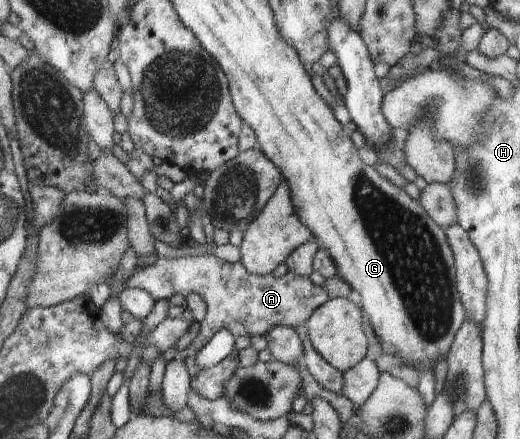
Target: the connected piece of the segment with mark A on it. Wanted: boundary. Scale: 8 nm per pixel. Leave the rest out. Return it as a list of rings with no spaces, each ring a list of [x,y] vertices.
[[[214,254],[178,259],[150,256],[148,261],[138,262],[129,280],[125,281],[126,288],[140,288],[156,302],[159,299],[169,300],[176,293],[182,297],[196,293],[206,302],[206,315],[201,321],[200,330],[179,356],[189,373],[191,389],[209,400],[217,400],[224,395],[227,383],[240,366],[232,365],[238,355],[238,351],[232,351],[230,357],[224,358],[212,369],[200,371],[196,367],[196,353],[212,339],[213,335],[220,330],[226,330],[236,338],[239,335],[265,336],[274,326],[288,326],[301,330],[302,323],[329,298],[325,287],[315,285],[308,276],[294,275],[290,271],[282,277],[274,276],[273,273],[259,276],[249,272],[240,262],[226,262]]]

